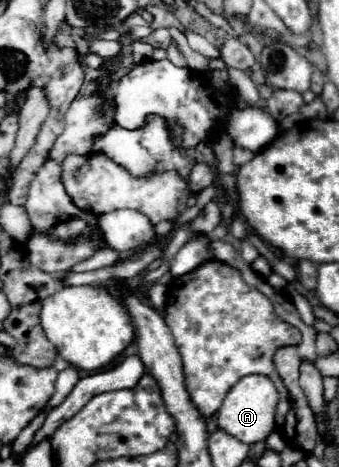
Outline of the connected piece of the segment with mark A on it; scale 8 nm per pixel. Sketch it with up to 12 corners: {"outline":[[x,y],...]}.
{"outline":[[243,377],[223,399],[217,425],[253,445],[275,429],[277,389]]}

